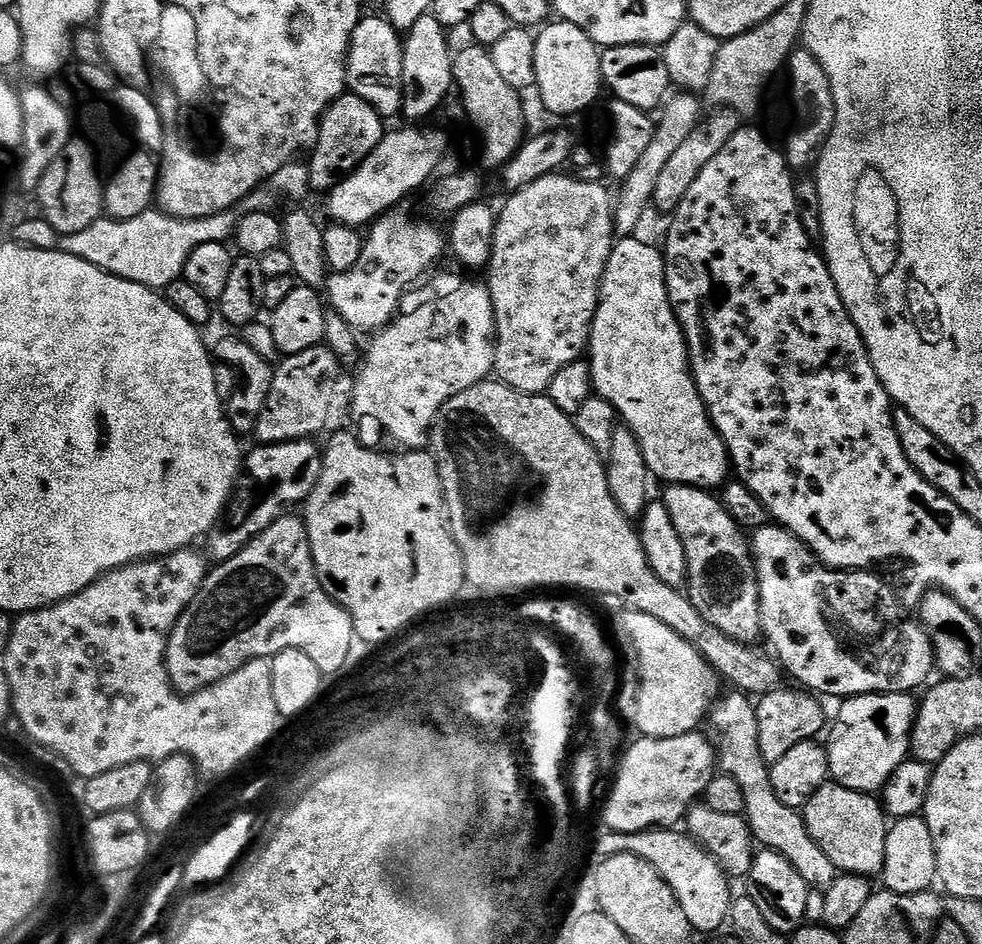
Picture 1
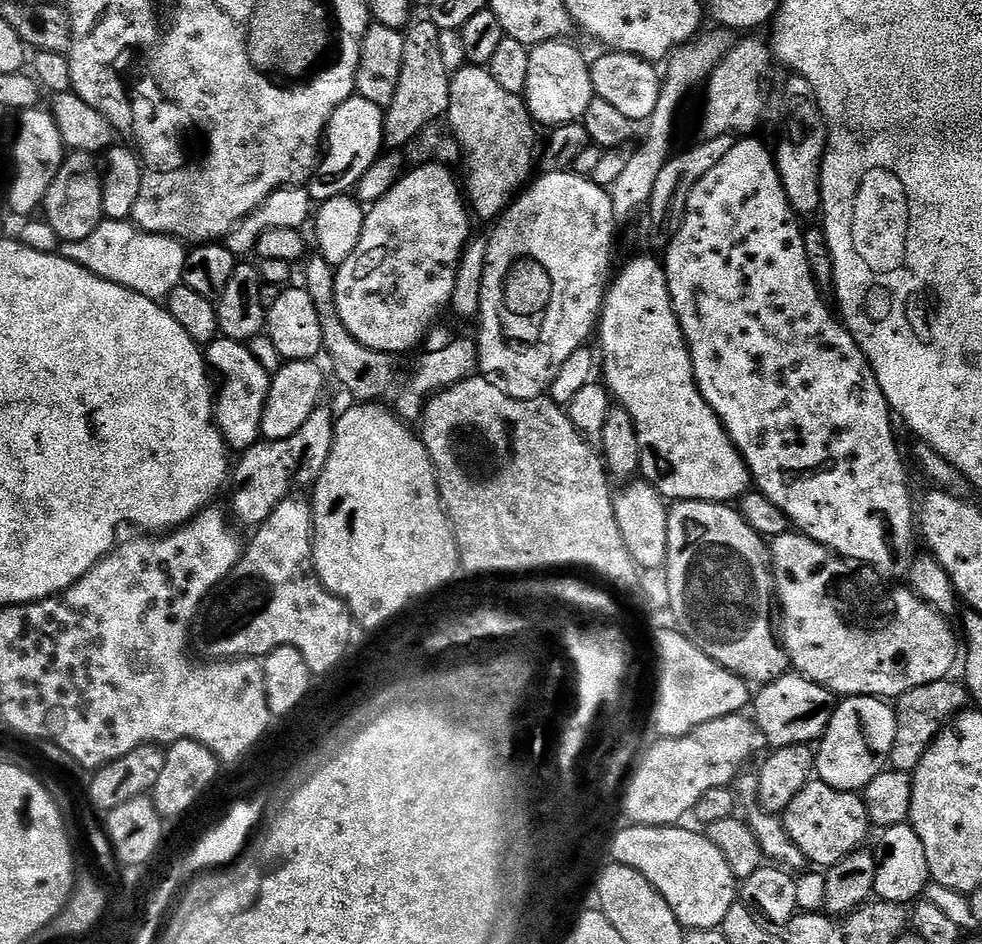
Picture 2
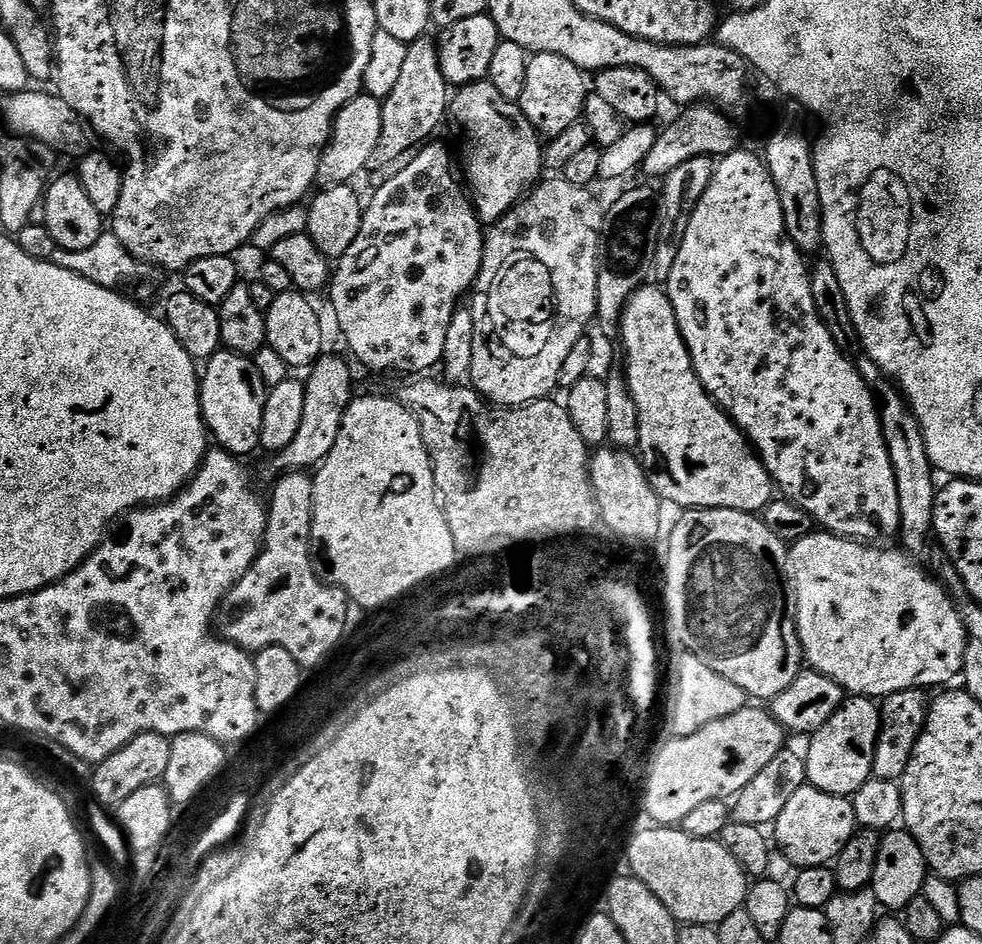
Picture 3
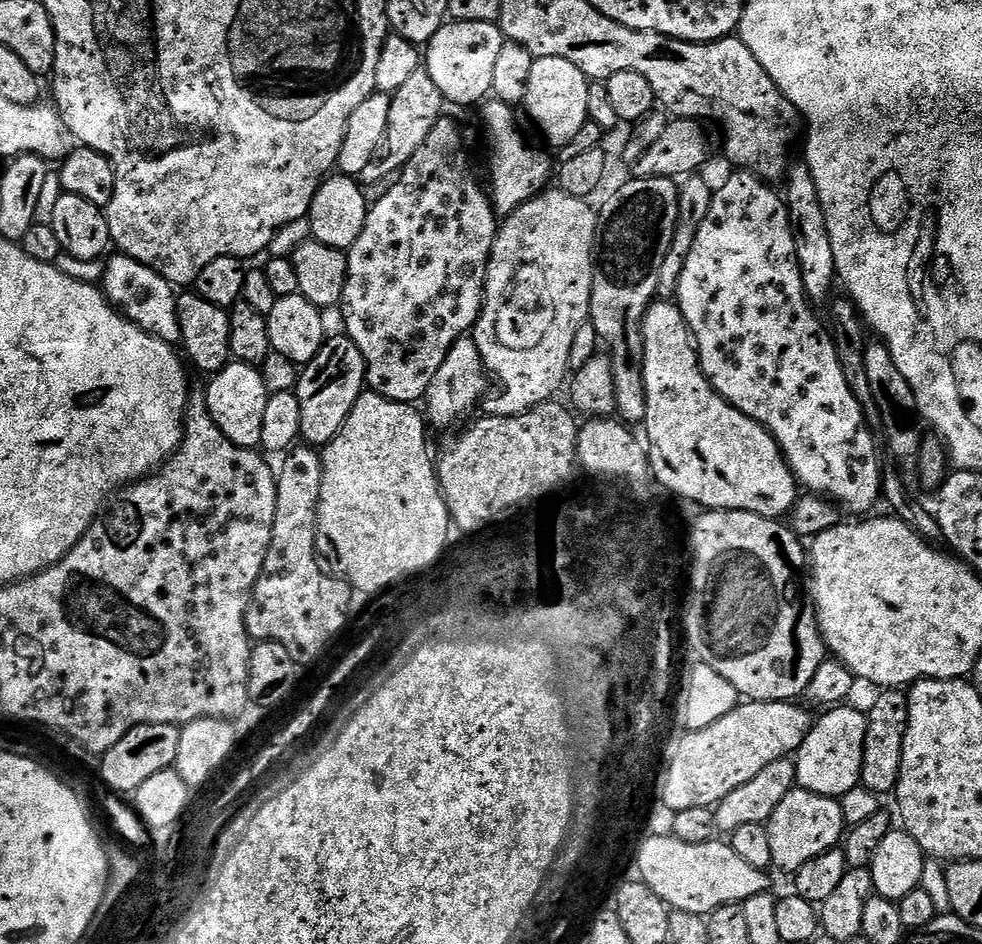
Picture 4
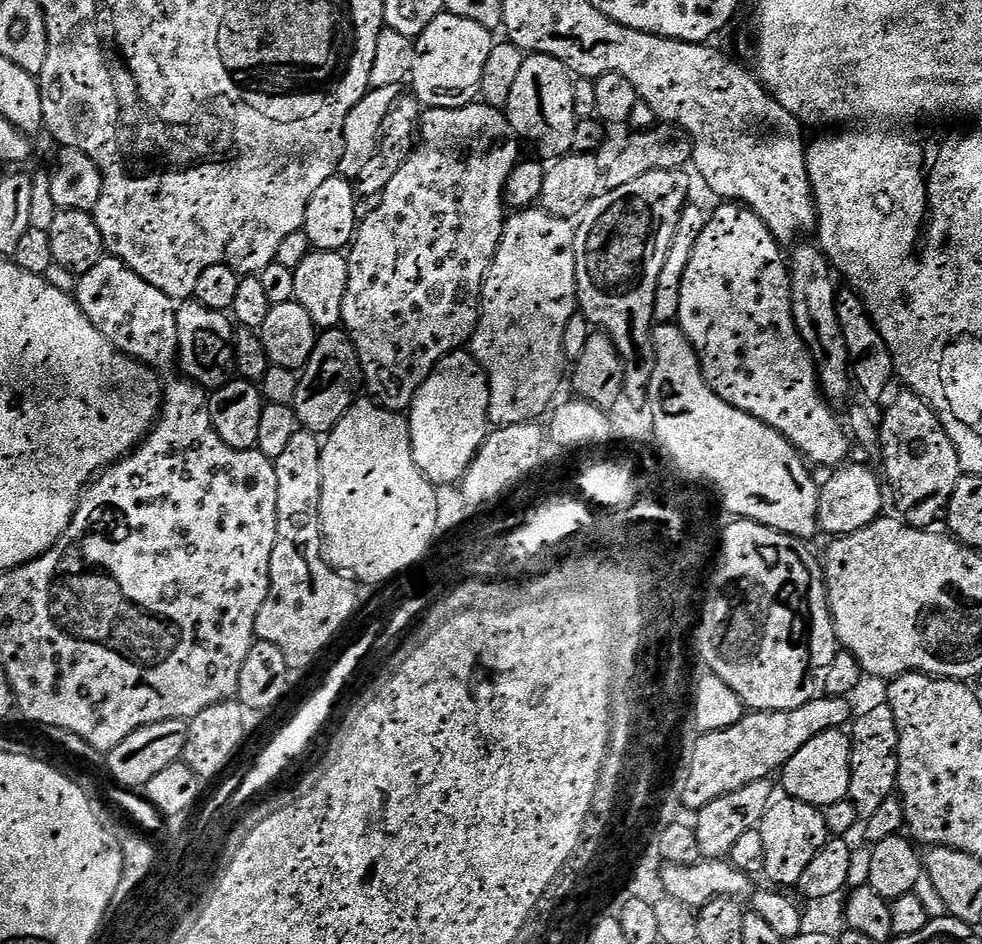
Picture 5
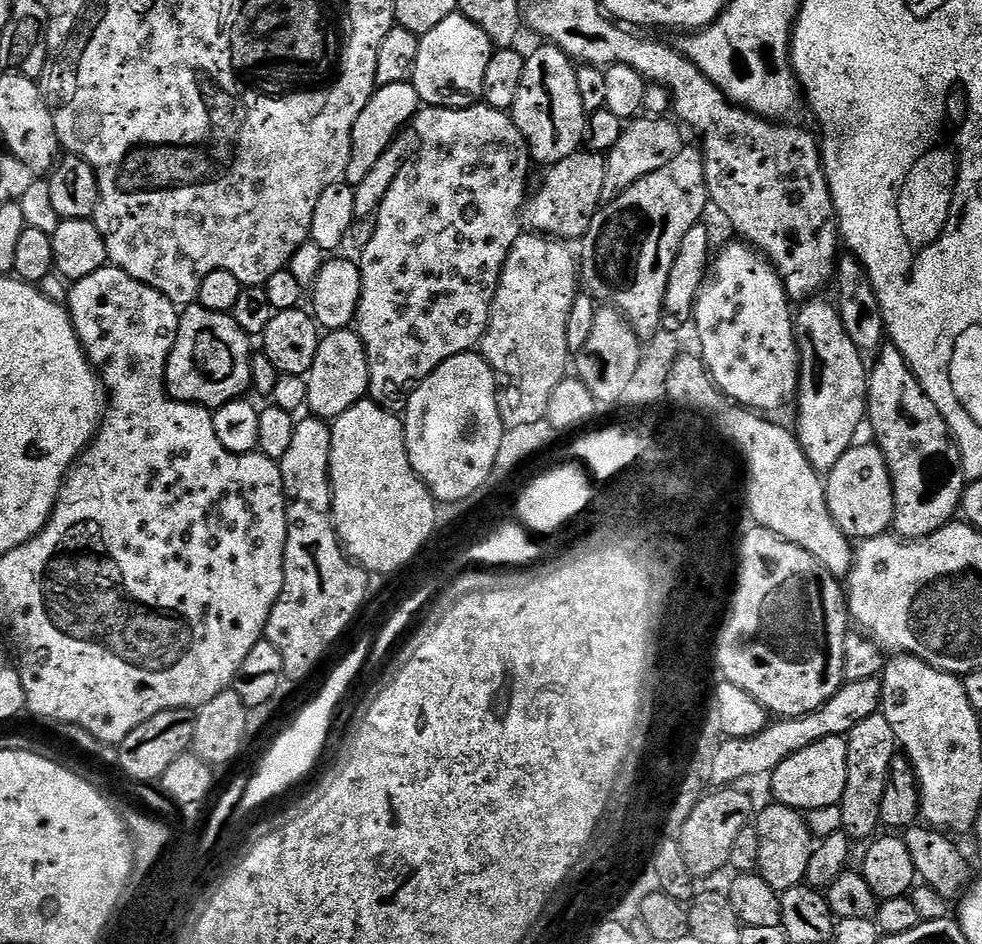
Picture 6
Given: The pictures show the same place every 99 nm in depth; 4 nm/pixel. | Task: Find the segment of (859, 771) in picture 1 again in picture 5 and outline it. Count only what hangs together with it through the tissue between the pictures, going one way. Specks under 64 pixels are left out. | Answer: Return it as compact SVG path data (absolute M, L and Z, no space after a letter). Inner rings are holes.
M839 728L818 734L818 738L810 738L810 742L806 742L806 746L802 746L802 750L783 766L784 788L788 791L785 793L793 800L801 800L821 810L845 799L850 790L851 753L852 737Z

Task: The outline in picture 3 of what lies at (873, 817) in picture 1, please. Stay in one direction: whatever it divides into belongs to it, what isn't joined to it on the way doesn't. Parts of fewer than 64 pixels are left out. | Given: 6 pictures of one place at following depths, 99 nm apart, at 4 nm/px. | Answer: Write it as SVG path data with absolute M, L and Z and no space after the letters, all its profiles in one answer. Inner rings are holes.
M805 786L790 797L790 802L786 802L782 814L778 814L774 831L775 847L779 851L781 848L797 869L822 868L835 861L846 842L850 842L850 838L856 835L858 825L849 797L826 794L817 788Z

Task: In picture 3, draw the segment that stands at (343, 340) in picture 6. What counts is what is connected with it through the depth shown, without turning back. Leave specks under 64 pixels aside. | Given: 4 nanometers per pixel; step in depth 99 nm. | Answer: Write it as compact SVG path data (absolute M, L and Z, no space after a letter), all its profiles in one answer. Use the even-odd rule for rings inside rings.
M323 355L312 366L310 375L305 379L306 407L303 410L302 425L297 437L290 446L271 457L269 464L264 464L260 472L269 482L286 472L302 472L315 469L324 463L324 459L334 450L341 429L341 418L354 398L352 392L352 372L347 362L338 356Z

